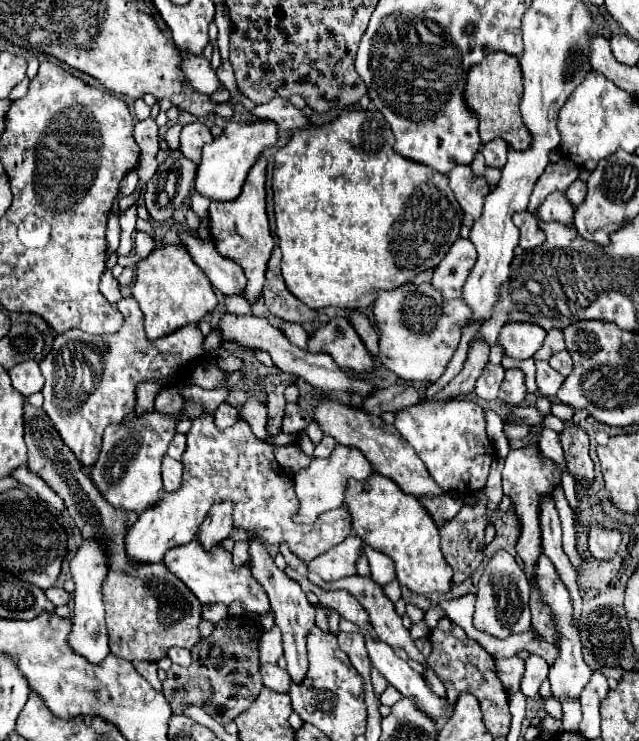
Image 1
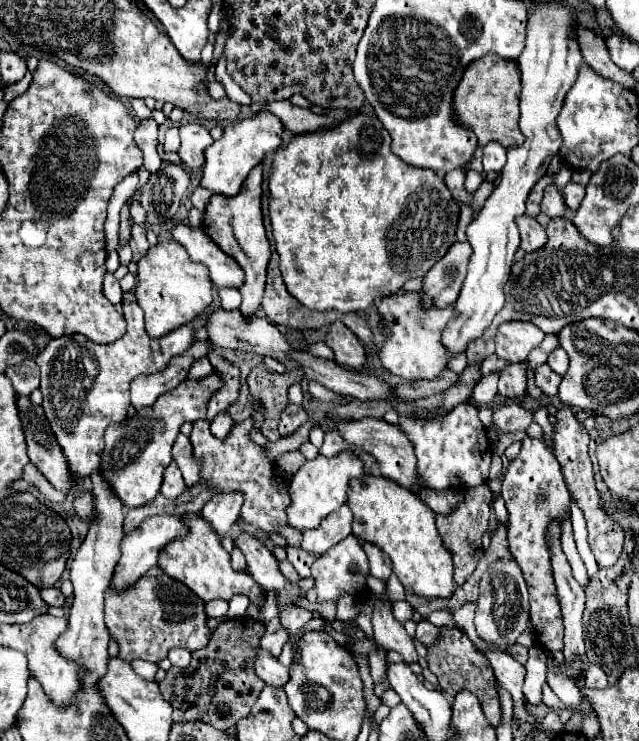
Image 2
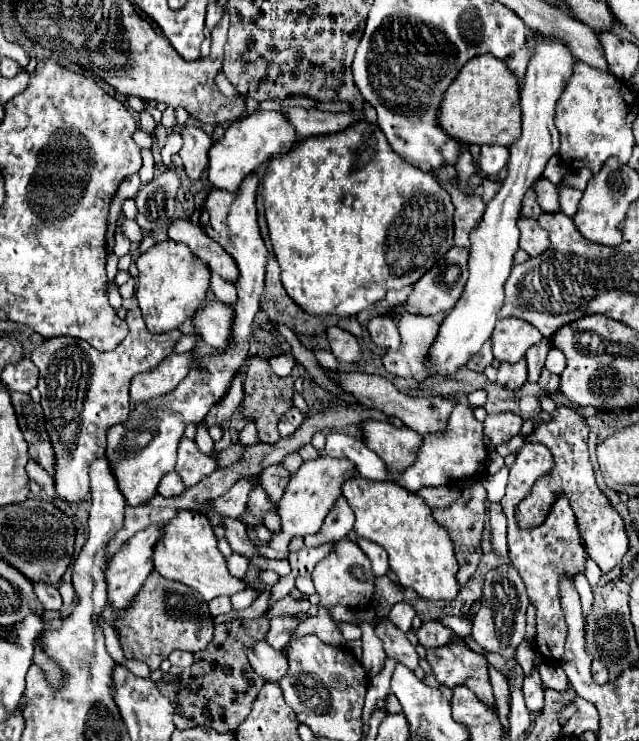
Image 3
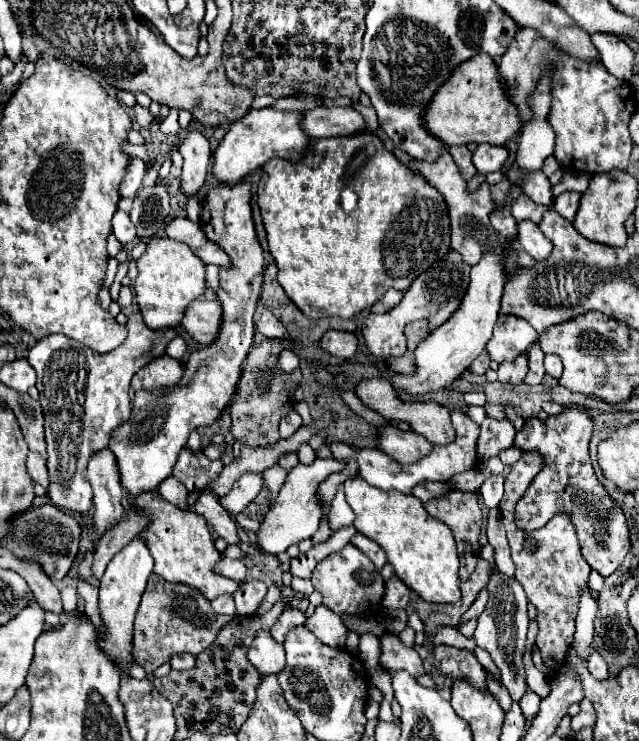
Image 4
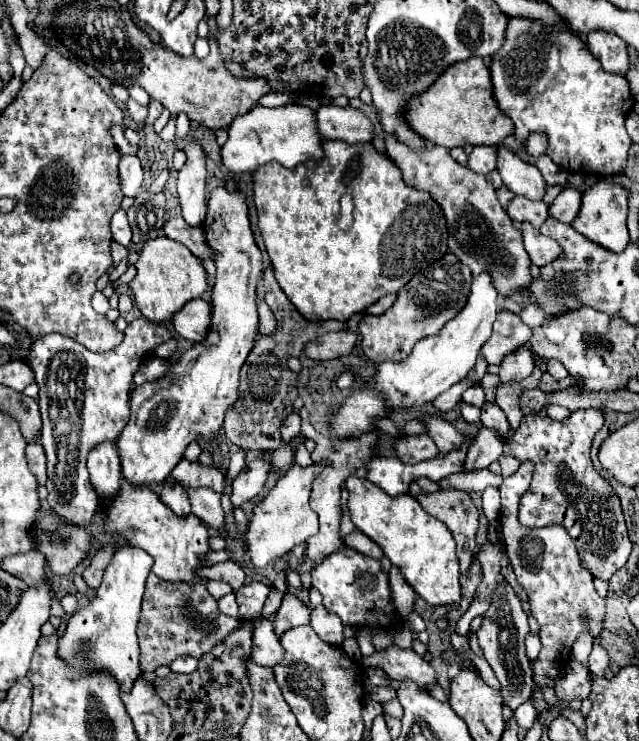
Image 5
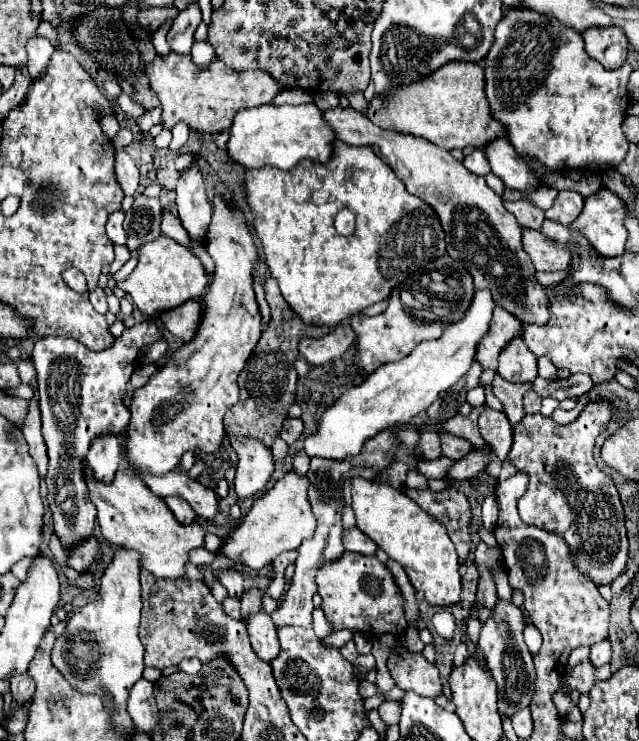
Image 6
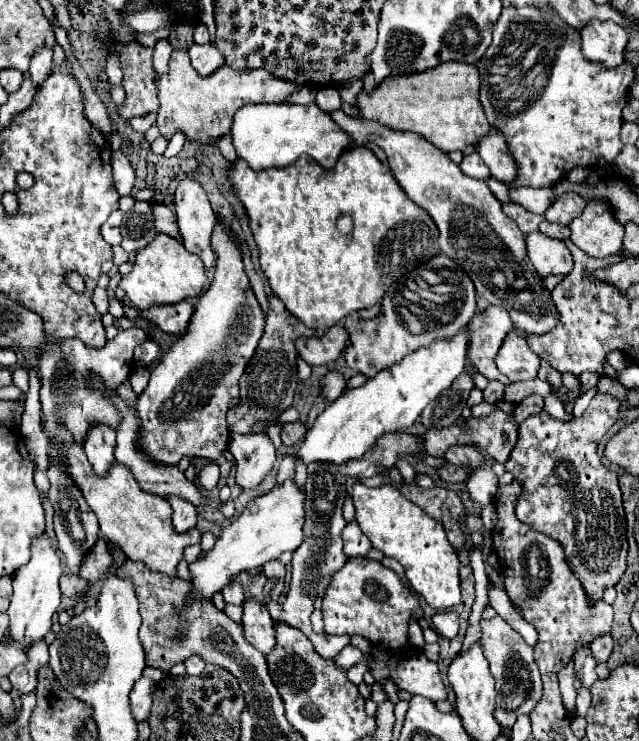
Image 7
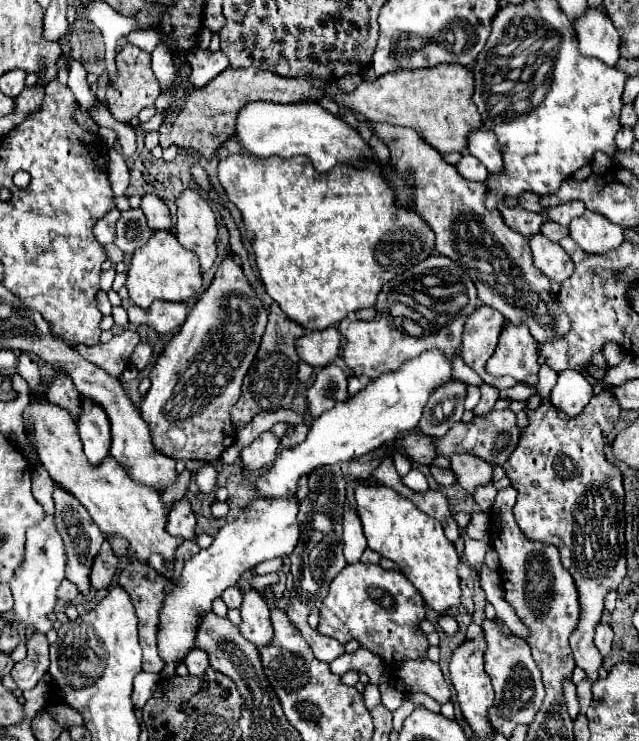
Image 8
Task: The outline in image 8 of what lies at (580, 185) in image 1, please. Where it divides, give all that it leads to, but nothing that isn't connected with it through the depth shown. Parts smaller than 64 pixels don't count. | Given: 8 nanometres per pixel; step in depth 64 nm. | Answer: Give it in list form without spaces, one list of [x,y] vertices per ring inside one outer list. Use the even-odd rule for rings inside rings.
[[[580,202],[558,204],[558,206],[554,206],[554,208],[548,208],[548,218],[550,218],[552,222],[558,222],[558,224],[562,224],[562,226],[568,226],[570,220],[576,218],[576,216],[582,216],[584,210],[586,210],[586,208],[584,208],[584,204],[580,204]]]

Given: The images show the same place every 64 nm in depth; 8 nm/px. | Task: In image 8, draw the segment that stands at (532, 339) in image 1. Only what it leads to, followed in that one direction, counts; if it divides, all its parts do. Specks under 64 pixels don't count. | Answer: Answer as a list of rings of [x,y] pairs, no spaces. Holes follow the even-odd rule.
[[[480,306],[466,320],[464,334],[462,334],[462,354],[460,356],[472,370],[478,372],[478,376],[486,384],[496,386],[496,388],[512,388],[517,384],[517,381],[510,376],[500,378],[488,376],[488,372],[484,368],[484,364],[496,350],[504,324],[506,324],[506,320],[504,320],[504,316],[500,316],[500,312],[496,312],[494,308],[488,308],[488,306]]]

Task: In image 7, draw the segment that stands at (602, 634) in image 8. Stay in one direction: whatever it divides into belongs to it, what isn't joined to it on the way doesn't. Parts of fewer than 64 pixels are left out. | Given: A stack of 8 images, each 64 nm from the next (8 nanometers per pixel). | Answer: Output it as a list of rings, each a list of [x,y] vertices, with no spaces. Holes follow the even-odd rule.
[[[602,636],[602,638],[594,640],[592,646],[590,646],[594,660],[598,660],[598,662],[608,662],[610,652],[612,652],[612,646],[614,646],[614,644],[612,644],[612,638],[610,638],[610,636]]]

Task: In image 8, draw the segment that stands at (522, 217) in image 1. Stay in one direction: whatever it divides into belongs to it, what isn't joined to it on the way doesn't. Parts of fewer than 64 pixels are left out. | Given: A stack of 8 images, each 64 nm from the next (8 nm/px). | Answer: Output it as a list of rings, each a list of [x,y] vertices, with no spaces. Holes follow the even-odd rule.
[[[544,234],[530,236],[530,250],[536,268],[550,280],[562,282],[574,272],[574,264],[568,252],[564,252],[564,248],[560,248],[558,242],[548,240]]]

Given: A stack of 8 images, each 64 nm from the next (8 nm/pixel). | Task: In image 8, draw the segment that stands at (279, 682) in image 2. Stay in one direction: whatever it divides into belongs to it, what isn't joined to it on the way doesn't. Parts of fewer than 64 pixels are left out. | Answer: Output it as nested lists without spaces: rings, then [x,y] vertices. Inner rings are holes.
[[[250,590],[244,594],[244,602],[240,608],[242,614],[242,624],[240,632],[246,640],[250,640],[256,648],[264,648],[272,642],[272,622],[270,622],[270,610],[264,602],[264,598]]]

